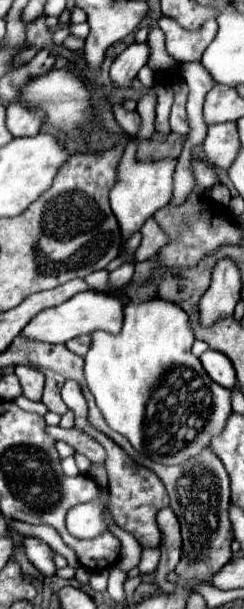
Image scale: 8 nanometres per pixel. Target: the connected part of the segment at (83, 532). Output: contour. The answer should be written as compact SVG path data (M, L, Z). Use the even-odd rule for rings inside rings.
M99 488L99 498L83 504L73 506L66 515L66 527L71 536L80 539L90 539L109 530L105 520L105 490Z

